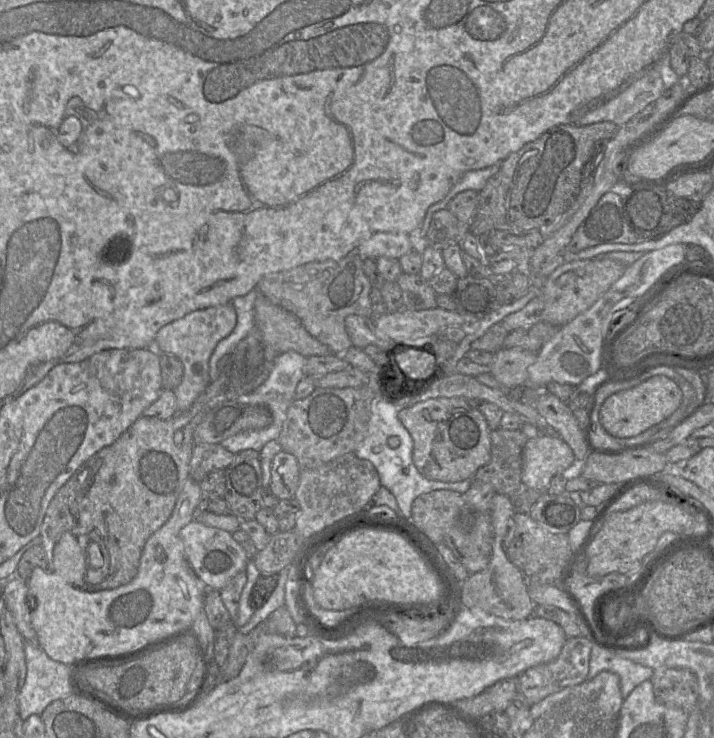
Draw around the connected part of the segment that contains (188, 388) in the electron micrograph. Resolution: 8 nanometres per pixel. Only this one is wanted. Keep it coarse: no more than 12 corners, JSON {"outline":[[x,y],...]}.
{"outline":[[232,304],[163,326],[160,353],[184,367],[173,390],[187,411],[210,384],[209,361],[237,323]]}

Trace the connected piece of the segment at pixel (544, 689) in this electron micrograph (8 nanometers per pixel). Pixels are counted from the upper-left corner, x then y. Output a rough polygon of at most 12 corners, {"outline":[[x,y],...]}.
{"outline":[[567,638],[556,659],[517,677],[530,706],[586,681],[593,642]]}

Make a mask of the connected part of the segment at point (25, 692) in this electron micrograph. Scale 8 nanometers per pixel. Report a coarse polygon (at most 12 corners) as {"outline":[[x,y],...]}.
{"outline":[[25,642],[19,715],[41,715],[72,695],[68,665]]}

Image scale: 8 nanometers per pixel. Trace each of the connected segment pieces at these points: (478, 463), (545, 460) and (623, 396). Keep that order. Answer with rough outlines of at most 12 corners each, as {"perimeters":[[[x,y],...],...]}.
{"perimeters":[[[465,398],[402,409],[427,479],[470,480],[490,461],[491,430]],[[538,435],[522,450],[521,482],[545,493],[576,462],[559,436]],[[656,375],[606,398],[599,422],[631,438],[681,409],[682,391]]]}

